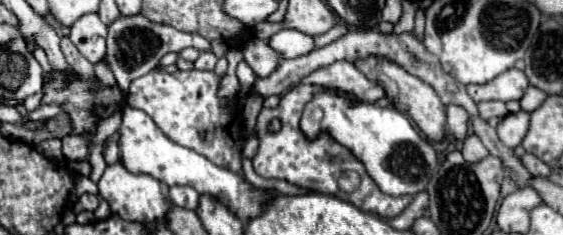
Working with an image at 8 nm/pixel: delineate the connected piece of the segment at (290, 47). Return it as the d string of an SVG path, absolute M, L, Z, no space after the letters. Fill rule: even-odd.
M281 29L269 39L269 45L273 45L273 49L277 49L285 59L309 55L315 49L313 37L295 29Z

